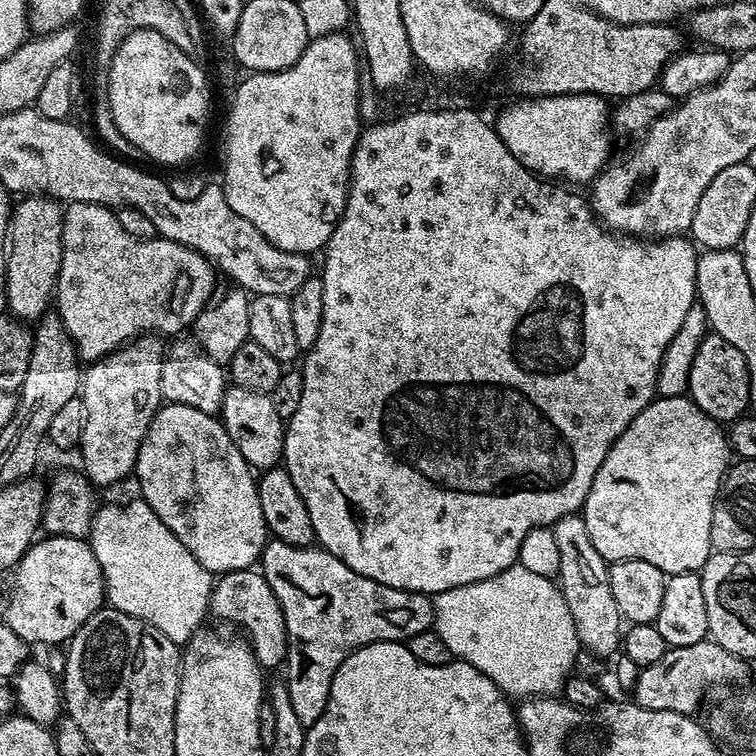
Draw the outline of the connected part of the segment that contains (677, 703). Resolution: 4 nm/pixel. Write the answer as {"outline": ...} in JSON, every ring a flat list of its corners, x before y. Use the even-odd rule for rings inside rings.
{"outline":[[709,638,702,642,694,642,694,646,682,646,681,648,669,648,666,654,662,654,662,658,658,658,658,662,654,662,651,666,640,669,638,678,636,679,636,687,631,689,631,699,646,710,670,710,677,712,683,716,692,716,705,703,704,695,711,690,715,684,724,684,720,686,740,686,744,679,748,676,749,661,744,660,740,656,730,654,730,650,726,650,722,646,718,646,715,640]]}

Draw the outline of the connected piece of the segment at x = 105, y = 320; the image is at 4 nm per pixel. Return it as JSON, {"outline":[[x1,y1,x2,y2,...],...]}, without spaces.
{"outline":[[74,202,64,208,62,246,64,253,56,279,54,308,81,361,101,360,137,336,159,334,164,338,175,337,183,333,180,331,187,324,188,327,195,325,200,312,213,299,212,287,218,277,213,261,173,240,139,240,126,234,118,222,116,212,103,204]]}

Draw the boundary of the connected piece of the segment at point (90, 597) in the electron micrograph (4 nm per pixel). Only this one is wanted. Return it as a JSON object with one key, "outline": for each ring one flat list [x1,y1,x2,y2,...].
{"outline":[[45,535,37,539,24,551,10,579,2,622,30,646,67,645,72,635,106,604,102,567,89,541,78,536]]}

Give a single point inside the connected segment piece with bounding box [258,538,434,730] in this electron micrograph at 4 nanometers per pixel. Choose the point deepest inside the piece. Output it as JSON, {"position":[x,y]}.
{"position":[330,610]}

